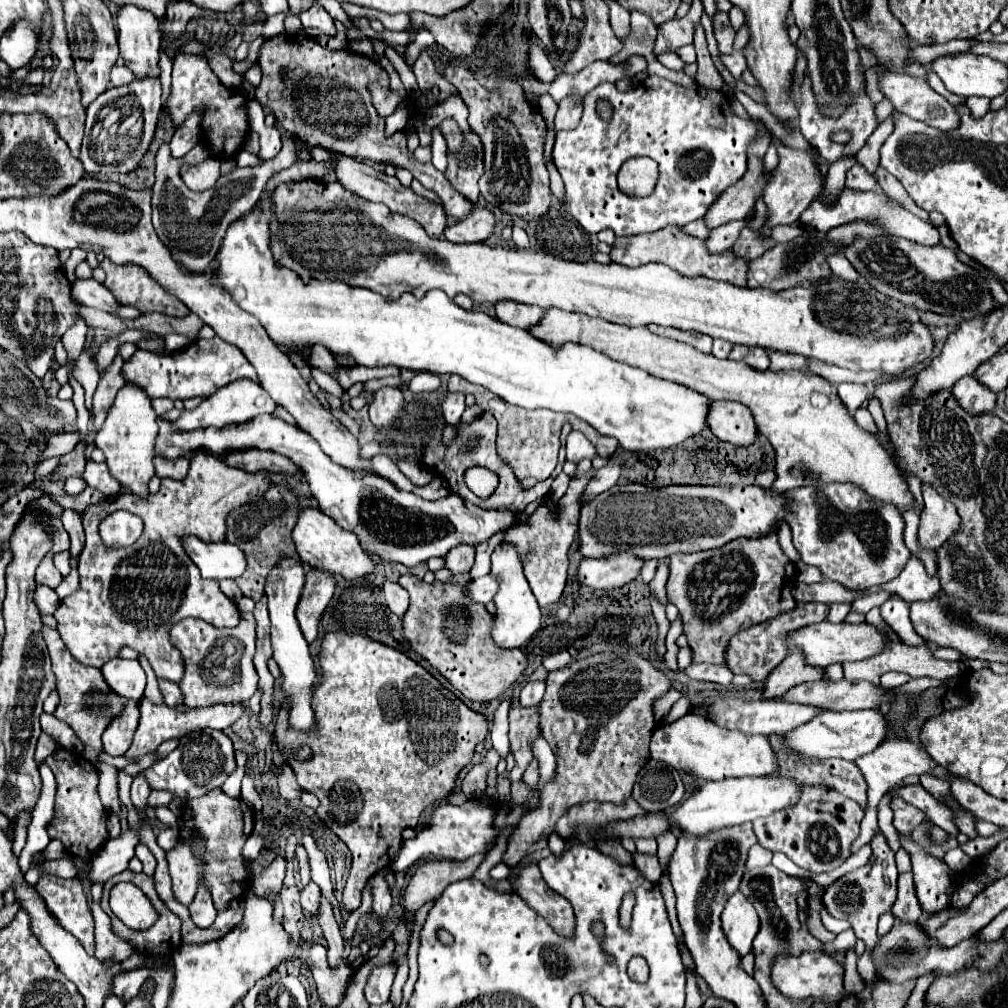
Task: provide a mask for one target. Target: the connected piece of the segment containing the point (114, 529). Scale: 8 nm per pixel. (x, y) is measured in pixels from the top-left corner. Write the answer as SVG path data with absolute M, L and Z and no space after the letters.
M116 512L100 524L100 536L106 546L130 546L142 534L142 520L130 512Z

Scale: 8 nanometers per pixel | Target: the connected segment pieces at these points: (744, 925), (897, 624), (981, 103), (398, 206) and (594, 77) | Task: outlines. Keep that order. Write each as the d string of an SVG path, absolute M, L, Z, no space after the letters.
M742 892L728 898L722 912L722 926L728 942L738 950L740 956L752 950L752 940L760 930L760 918Z
M892 596L888 602L884 602L880 606L880 616L896 634L900 634L902 642L916 644L916 646L924 642L924 638L920 638L918 632L914 630L910 616L908 616L908 602L904 602L902 598Z
M968 98L966 104L968 104L970 112L972 112L972 114L978 114L978 118L980 118L980 116L984 116L984 114L988 112L990 100L988 100L988 98Z
M340 156L340 158L334 162L334 170L336 170L338 182L340 182L346 190L362 196L364 200L382 202L382 204L386 204L392 212L398 212L398 214L402 214L402 216L408 216L408 218L416 220L418 224L422 224L422 228L428 232L428 236L434 236L434 238L442 236L442 232L444 232L444 228L446 228L446 212L444 212L444 208L442 208L440 204L434 204L434 202L430 202L430 200L426 200L426 198L416 196L416 194L412 192L412 188L404 188L404 186L398 182L398 178L386 176L384 172L378 172L378 170L374 170L372 166L368 166L368 164L364 164L364 162L358 162L358 160L354 160L354 158L348 158L348 156Z
M592 62L590 66L586 66L584 70L580 70L578 74L558 74L554 78L554 82L550 84L548 94L552 96L552 100L556 104L560 104L560 100L574 96L580 98L580 102L584 100L584 96L596 88L602 82L616 82L620 78L624 78L624 64L610 64L610 62Z

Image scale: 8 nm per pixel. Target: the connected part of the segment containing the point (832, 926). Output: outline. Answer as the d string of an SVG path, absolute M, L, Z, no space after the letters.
M822 908L822 922L824 922L824 926L826 926L830 932L834 932L834 934L840 934L840 932L844 932L844 930L850 928L850 922L844 922L844 920L836 920L836 918L832 918L824 908Z

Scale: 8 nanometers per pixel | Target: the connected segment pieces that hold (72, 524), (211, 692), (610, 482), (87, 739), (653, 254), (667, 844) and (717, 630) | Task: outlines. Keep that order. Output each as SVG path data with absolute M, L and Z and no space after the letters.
M62 510L60 520L62 520L66 532L70 534L70 542L72 542L70 554L72 554L72 556L78 556L78 554L82 552L82 548L84 548L84 528L82 528L82 518L80 518L80 514L76 514L74 510Z
M242 614L236 628L216 628L198 618L186 618L172 626L170 642L180 650L184 678L180 690L186 708L206 708L214 704L244 704L256 692L258 674L252 658L256 650L256 620L252 614Z
M610 456L608 464L598 470L598 474L594 476L594 482L590 482L590 486L586 486L586 494L590 496L598 496L604 490L610 490L612 486L616 486L620 480L620 460L618 456Z
M44 626L42 638L46 642L46 648L48 648L48 654L50 654L50 660L52 660L52 670L58 678L60 704L54 710L54 716L64 720L76 732L76 736L84 744L84 752L82 752L84 758L92 762L102 752L102 740L100 740L102 730L106 730L106 726L110 724L110 718L114 718L114 714L118 714L118 710L122 710L122 702L126 702L126 700L118 698L116 694L110 694L110 690L106 690L106 686L102 684L104 678L102 678L98 668L84 666L76 658L72 658L72 654L66 650L58 630Z
M668 226L666 230L658 230L654 234L616 238L616 242L612 244L612 250L610 250L610 260L616 264L622 264L622 266L628 266L628 268L638 268L642 264L660 262L660 264L666 264L672 270L676 270L678 274L688 276L688 278L704 276L704 278L724 280L724 282L730 282L734 286L744 286L748 262L742 262L742 258L734 258L732 250L728 250L726 254L720 254L720 256L706 254L706 246L702 246L702 242L704 240L688 238L688 234L682 234L680 228Z
M668 830L668 832L660 834L656 838L656 842L658 842L658 858L660 858L660 864L662 864L662 868L666 868L666 864L670 862L670 854L674 852L674 846L676 846L676 836Z
M768 534L760 540L734 540L718 550L694 552L694 554L674 554L670 556L670 578L666 584L668 600L678 608L682 616L684 630L688 638L688 646L692 650L692 662L708 662L708 664L726 664L726 650L728 642L740 630L776 618L778 614L792 612L796 608L796 600L790 596L794 588L796 566L794 562L782 552L778 544L778 536Z

